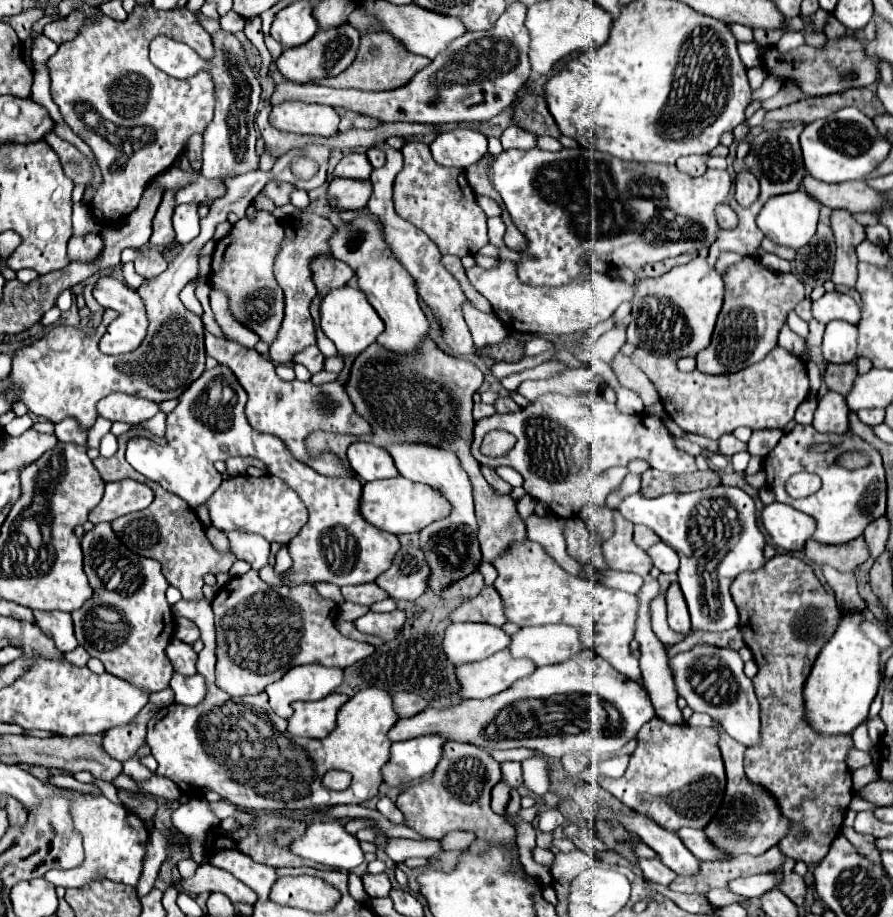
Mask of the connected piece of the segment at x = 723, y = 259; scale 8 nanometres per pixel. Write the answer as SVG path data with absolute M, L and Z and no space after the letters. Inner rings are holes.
M721 253L721 257L717 259L717 263L715 263L715 269L723 275L723 273L727 273L727 269L731 267L731 265L735 265L735 263L739 263L743 257L741 255L737 255L737 253Z

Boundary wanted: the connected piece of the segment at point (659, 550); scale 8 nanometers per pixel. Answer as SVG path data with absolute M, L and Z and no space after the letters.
M665 543L653 545L647 553L649 553L653 565L661 573L677 573L679 571L679 557L677 557L677 553L671 547L667 547Z

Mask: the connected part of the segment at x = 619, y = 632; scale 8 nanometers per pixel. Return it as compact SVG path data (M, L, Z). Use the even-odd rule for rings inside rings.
M533 541L511 545L511 549L493 561L493 567L499 573L493 585L503 597L505 613L511 623L519 627L547 623L573 625L581 629L583 645L591 651L591 655L601 655L619 673L641 683L639 663L629 651L639 609L637 595L605 587L593 579L567 575L555 561L551 561L551 557L547 557L541 545L535 545Z

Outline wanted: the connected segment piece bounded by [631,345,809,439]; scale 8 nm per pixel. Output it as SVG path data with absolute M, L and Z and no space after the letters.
M775 347L759 365L731 375L703 375L697 369L681 373L671 359L659 359L645 349L631 355L633 363L657 387L661 403L671 419L687 433L719 439L723 433L747 425L757 429L783 429L795 415L795 409L809 395L809 377L805 363L783 347Z

